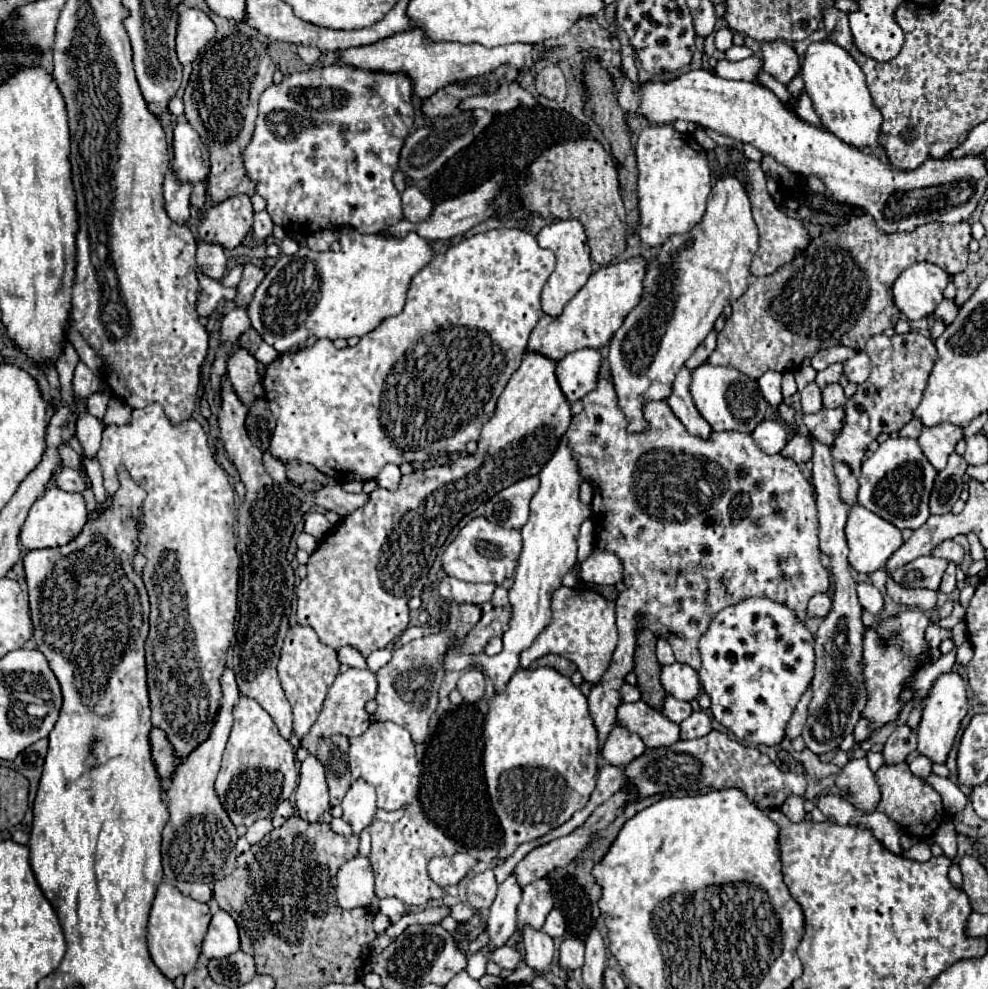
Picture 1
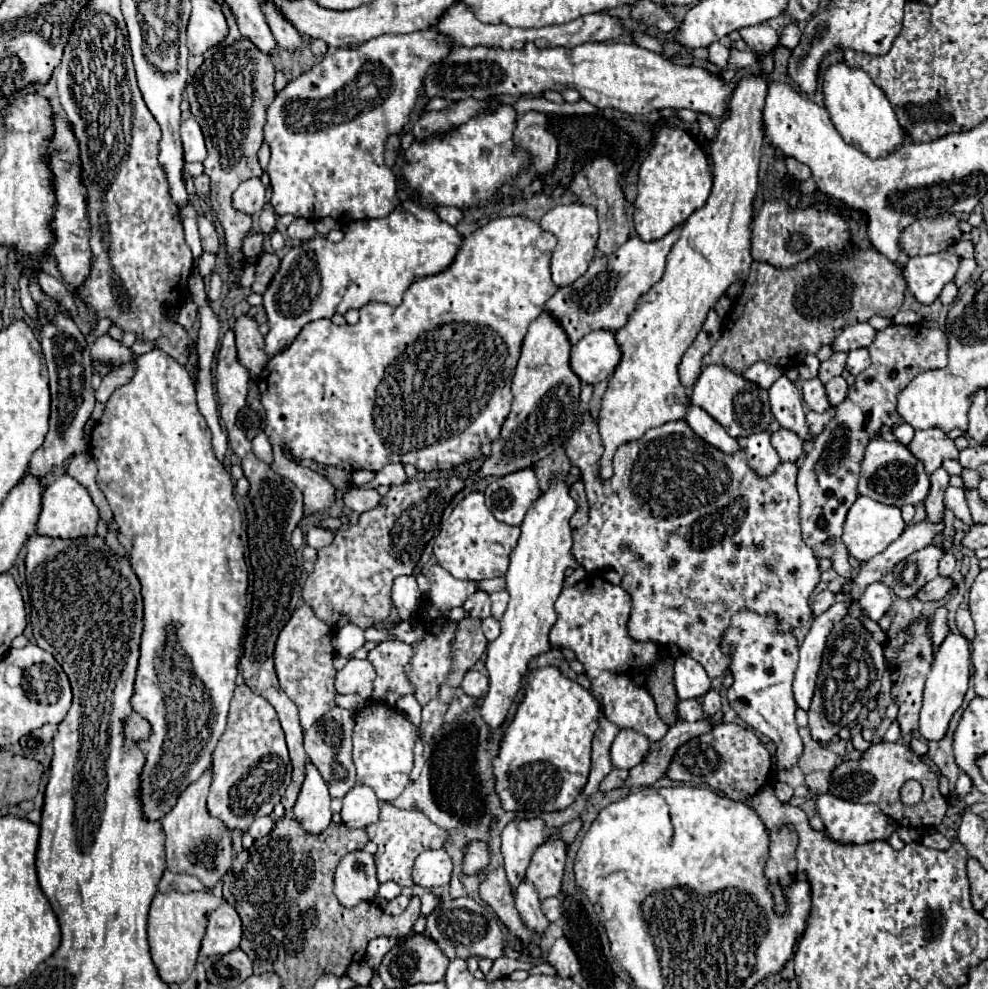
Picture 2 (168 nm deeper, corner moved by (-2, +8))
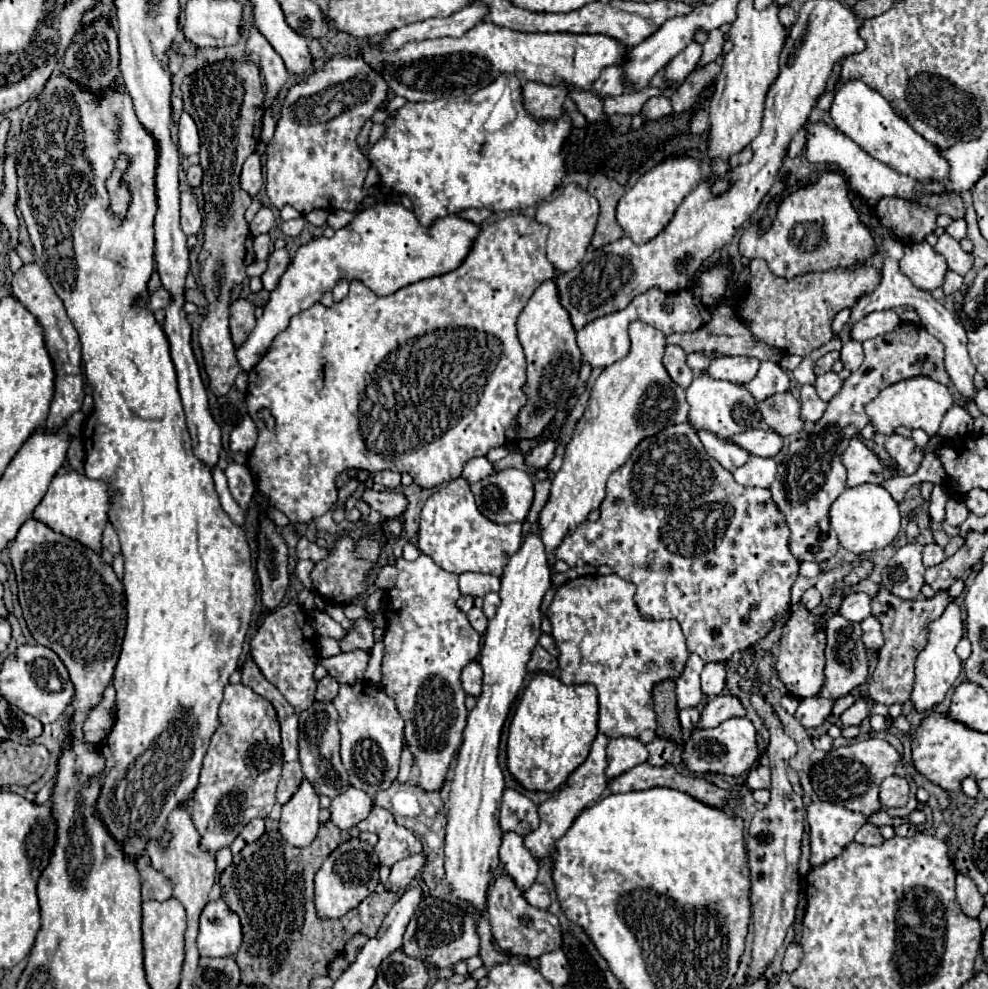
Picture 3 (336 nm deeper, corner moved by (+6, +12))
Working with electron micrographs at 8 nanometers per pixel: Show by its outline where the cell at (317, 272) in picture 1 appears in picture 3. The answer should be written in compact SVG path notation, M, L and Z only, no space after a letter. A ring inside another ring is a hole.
M379 203L359 211L355 219L335 231L331 239L317 237L297 249L279 287L271 293L263 315L257 319L255 329L249 333L247 341L235 349L241 369L251 371L267 353L275 335L289 325L289 319L321 301L321 295L333 289L339 279L359 279L377 295L391 295L421 279L445 275L457 269L469 255L479 231L479 225L473 225L457 215L437 219L431 227L423 227L415 219L413 211L395 203Z

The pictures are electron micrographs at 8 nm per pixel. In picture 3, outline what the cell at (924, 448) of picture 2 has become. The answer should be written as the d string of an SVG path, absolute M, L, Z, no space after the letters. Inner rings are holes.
M891 435L883 443L885 451L891 455L891 459L897 463L899 469L903 469L905 475L913 475L919 469L923 453L915 445L913 439L905 439L901 435Z

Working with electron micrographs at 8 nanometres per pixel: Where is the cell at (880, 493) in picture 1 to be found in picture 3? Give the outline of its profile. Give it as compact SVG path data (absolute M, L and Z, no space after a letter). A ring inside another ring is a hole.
M853 437L841 455L841 463L847 469L847 487L857 487L863 483L881 485L881 481L895 477L895 469L885 467L871 449L859 437Z

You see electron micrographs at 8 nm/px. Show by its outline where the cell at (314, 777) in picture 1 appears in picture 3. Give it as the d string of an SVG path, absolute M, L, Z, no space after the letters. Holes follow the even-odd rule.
M305 779L299 791L283 805L279 819L279 833L293 847L307 847L313 843L319 829L319 797Z

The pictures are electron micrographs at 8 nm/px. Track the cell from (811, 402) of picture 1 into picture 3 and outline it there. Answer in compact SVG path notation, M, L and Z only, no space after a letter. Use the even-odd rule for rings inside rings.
M803 385L801 387L801 421L815 423L823 417L825 409L827 409L827 403L817 397L815 387L813 385Z

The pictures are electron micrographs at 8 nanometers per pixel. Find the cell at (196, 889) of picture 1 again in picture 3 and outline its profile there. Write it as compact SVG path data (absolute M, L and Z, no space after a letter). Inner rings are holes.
M143 865L139 873L141 873L141 899L143 901L149 901L149 899L167 901L171 897L171 883L167 877L163 877L151 865Z

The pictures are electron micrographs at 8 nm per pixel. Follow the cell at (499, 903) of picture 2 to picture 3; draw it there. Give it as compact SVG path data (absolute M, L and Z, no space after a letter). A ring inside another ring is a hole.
M509 875L497 877L493 881L493 885L489 887L487 911L489 911L491 931L493 931L493 937L499 945L499 949L503 949L511 955L539 959L541 953L549 953L553 949L559 949L563 943L559 919L549 911L543 911L543 909L529 905L525 901L521 889L517 889L517 885L513 885L513 879Z

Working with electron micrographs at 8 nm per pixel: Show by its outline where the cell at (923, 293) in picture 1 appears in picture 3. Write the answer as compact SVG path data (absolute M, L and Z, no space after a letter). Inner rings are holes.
M927 241L905 245L905 255L899 261L899 269L923 291L933 291L943 285L947 273L947 261Z

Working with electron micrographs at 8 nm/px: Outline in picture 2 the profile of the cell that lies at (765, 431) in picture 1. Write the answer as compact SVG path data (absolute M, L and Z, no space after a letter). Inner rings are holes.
M769 429L749 435L745 439L745 453L749 459L749 467L755 469L759 475L771 475L779 465L779 455L771 445Z

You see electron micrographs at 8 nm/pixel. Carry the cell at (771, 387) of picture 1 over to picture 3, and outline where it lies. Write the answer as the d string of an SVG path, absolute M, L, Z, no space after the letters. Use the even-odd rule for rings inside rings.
M719 357L709 363L703 371L709 377L733 381L733 383L747 383L757 375L759 361L755 357Z

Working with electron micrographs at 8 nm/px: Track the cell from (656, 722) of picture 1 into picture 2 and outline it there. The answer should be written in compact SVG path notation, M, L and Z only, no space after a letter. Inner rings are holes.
M591 575L571 587L565 587L555 603L557 623L549 633L553 647L571 649L585 667L591 681L591 693L605 707L605 715L621 729L635 729L649 741L659 741L669 731L655 711L655 701L645 689L645 675L641 665L659 659L657 643L635 643L627 635L627 619L631 611L631 597L619 585Z

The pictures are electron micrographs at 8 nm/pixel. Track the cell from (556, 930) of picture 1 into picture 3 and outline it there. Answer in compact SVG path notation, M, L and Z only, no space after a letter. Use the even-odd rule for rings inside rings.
M533 883L523 895L525 895L525 899L529 901L529 905L539 907L539 909L547 909L549 903L551 903L549 891L547 891L545 885L541 885L541 883Z

